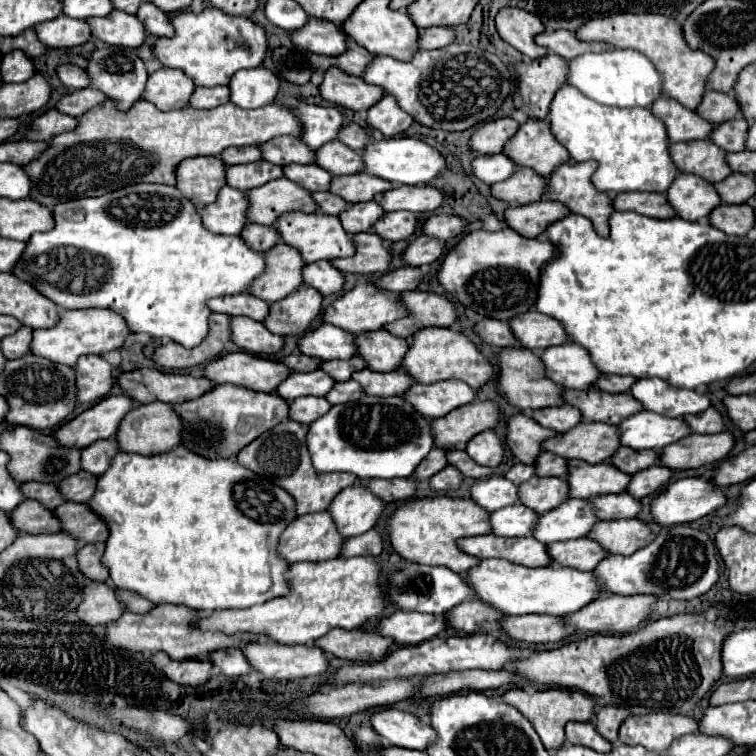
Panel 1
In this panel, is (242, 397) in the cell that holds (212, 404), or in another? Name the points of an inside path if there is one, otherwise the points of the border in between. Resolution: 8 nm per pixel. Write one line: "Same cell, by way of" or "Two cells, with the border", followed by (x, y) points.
Same cell, by way of (237, 396)

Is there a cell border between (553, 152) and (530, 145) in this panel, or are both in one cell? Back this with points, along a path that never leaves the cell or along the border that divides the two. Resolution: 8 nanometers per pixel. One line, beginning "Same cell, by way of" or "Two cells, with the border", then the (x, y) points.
Same cell, by way of (539, 152)

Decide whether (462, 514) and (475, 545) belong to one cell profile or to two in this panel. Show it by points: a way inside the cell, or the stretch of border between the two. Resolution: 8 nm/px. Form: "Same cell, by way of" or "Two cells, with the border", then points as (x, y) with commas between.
Two cells, with the border (479, 559), (466, 554), (457, 545), (456, 540), (491, 533)

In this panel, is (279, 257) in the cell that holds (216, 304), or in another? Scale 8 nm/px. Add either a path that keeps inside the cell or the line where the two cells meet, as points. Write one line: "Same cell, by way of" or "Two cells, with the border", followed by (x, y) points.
Two cells, with the border (246, 291), (248, 294), (256, 296), (256, 298), (261, 298), (262, 300), (265, 300), (269, 303)

